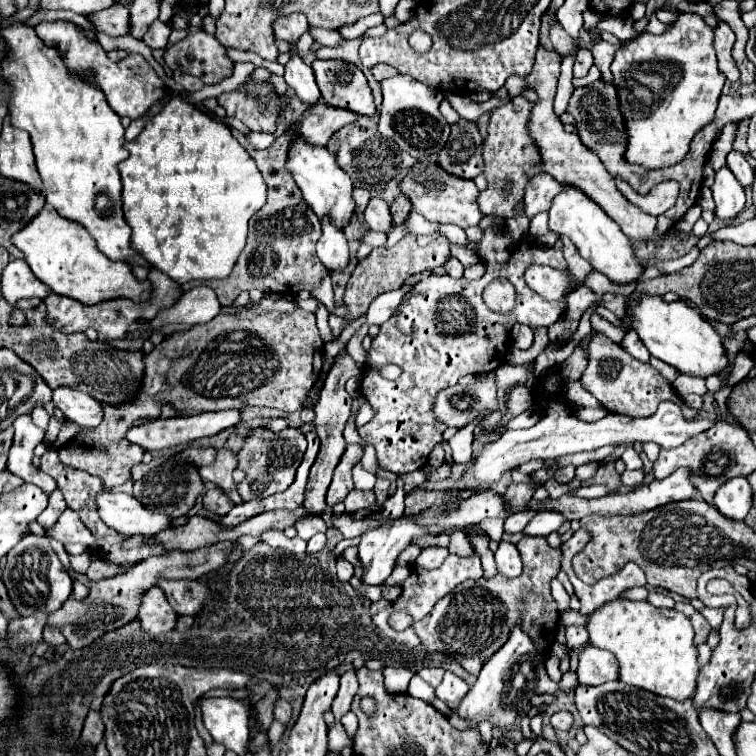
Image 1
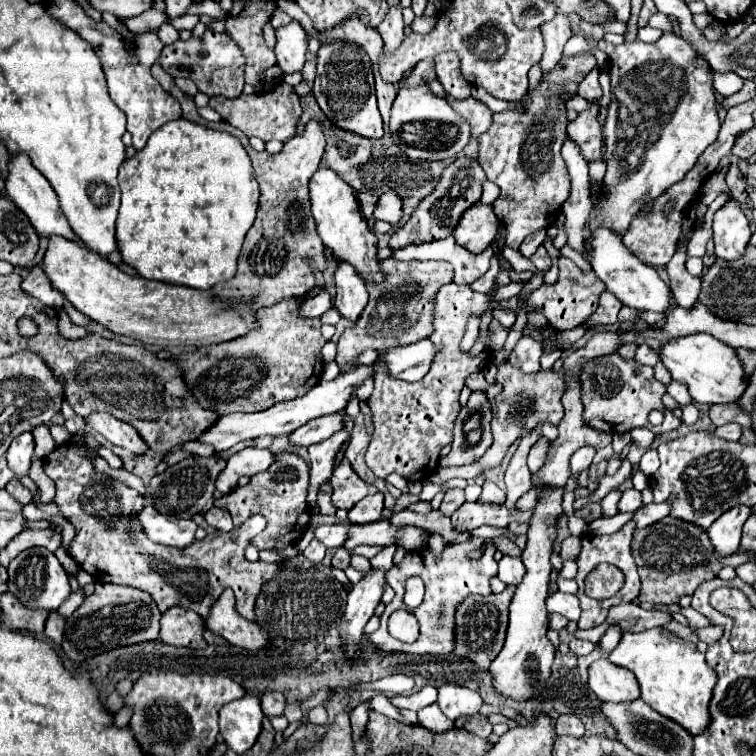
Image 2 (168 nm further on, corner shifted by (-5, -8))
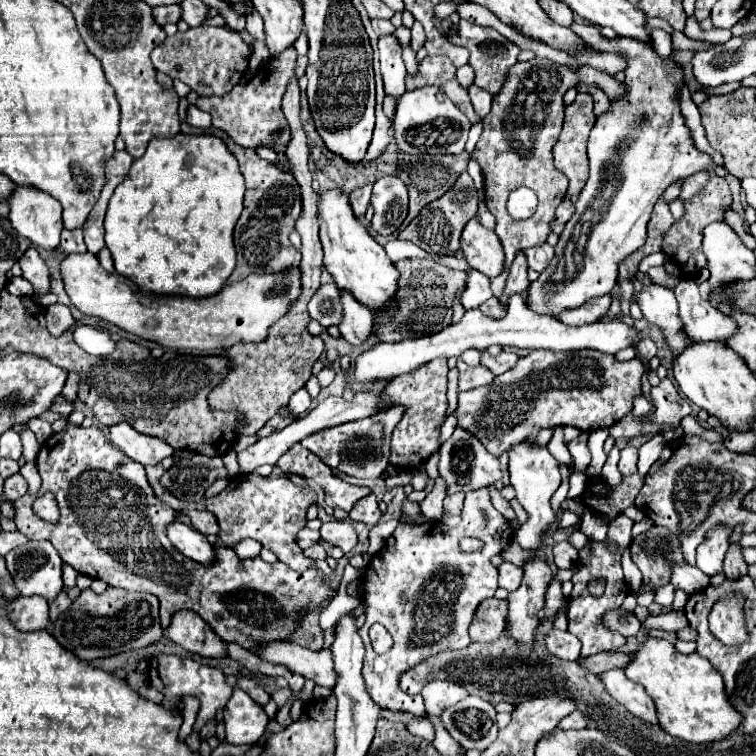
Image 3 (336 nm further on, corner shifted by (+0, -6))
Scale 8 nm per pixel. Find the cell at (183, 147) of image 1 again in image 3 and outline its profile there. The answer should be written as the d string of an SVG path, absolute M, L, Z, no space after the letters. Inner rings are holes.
M177 134L173 138L153 138L147 146L147 152L137 158L131 166L129 176L115 188L109 206L107 206L107 216L105 216L105 244L111 250L115 272L133 280L139 290L147 296L189 296L189 298L207 298L217 294L227 278L231 276L235 268L235 246L233 246L233 228L235 222L239 220L239 214L243 210L243 176L239 174L239 164L233 158L233 154L227 150L225 142L217 136L187 136L187 134Z

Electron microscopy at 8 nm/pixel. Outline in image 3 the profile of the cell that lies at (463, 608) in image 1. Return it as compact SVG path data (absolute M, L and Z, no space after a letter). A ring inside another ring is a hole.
M487 598L479 604L475 612L475 620L469 628L469 636L473 642L495 642L503 628L507 626L507 602L497 598Z

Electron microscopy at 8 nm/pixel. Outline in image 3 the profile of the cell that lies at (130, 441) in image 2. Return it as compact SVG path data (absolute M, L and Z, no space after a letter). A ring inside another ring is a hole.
M127 422L111 426L109 428L109 440L115 446L119 446L131 460L135 460L143 466L161 464L163 458L173 456L173 452L175 452L165 440L139 434Z

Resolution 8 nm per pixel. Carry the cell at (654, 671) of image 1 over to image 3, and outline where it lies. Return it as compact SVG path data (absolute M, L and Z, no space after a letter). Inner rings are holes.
M649 638L633 656L633 660L625 666L625 674L641 684L647 694L655 700L657 706L657 716L661 726L675 738L679 740L687 740L693 744L703 744L703 742L715 742L715 740L723 740L729 734L735 732L735 728L739 728L739 724L743 722L743 716L739 716L739 712L735 712L735 708L731 708L731 702L727 700L725 694L725 684L723 684L723 676L719 674L719 670L707 660L701 658L697 652L683 656L675 650L673 644L669 644L663 638Z

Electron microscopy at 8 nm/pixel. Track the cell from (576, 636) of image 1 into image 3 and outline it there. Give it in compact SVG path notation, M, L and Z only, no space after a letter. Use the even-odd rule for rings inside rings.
M551 630L545 636L545 644L547 644L547 650L561 660L577 660L579 658L581 640L577 636L573 636L571 632Z

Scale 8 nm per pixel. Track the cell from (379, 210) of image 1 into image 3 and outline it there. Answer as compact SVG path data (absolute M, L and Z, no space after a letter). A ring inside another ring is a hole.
M383 176L373 184L371 206L375 208L371 228L381 236L391 236L403 224L409 208L407 186L397 176Z

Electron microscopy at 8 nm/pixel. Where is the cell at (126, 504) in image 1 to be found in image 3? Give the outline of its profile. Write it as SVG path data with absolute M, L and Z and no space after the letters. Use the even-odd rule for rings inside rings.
M173 522L167 528L167 536L181 554L195 560L197 564L215 562L215 546L211 546L211 542L201 532L195 532L195 528L185 526L181 522Z

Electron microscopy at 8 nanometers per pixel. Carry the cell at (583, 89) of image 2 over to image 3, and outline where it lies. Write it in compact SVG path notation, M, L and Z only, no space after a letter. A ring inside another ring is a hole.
M577 94L577 98L567 106L565 112L565 122L563 122L563 130L557 138L557 144L553 148L553 160L555 160L555 168L559 168L567 180L569 180L569 188L567 188L567 196L575 196L583 190L585 180L589 176L589 164L587 164L587 136L591 132L595 124L595 114L593 114L593 98L589 94Z

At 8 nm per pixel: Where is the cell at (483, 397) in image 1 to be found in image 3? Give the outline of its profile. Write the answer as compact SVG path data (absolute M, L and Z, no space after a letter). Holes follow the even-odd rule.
M457 428L451 434L451 438L439 448L439 476L445 480L447 496L451 496L455 492L467 494L471 490L491 488L495 482L499 482L501 480L501 466L499 466L499 458L491 456L473 434Z

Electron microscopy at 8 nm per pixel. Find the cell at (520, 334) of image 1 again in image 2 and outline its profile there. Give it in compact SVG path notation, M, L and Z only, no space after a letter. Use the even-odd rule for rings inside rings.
M520 338L518 344L514 346L508 362L520 368L522 372L538 372L540 370L540 356L542 356L542 346L534 338Z

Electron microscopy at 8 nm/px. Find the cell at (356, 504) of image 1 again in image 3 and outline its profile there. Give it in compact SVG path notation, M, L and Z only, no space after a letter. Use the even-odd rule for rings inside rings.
M369 494L367 498L359 500L359 504L353 506L353 510L349 512L349 518L353 522L363 522L363 524L377 524L381 520L381 510L377 506L377 500L375 500L375 494Z

